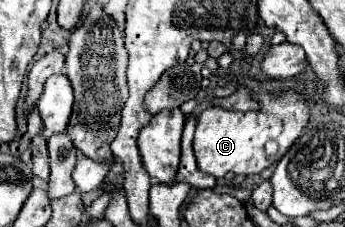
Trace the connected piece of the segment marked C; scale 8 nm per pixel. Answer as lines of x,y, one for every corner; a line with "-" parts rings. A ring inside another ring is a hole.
287,91
281,95
257,93
261,101
261,111
233,111
221,107
209,107
197,117
197,129
193,139
193,151
197,167
213,175
215,179
227,173
235,175
259,175
267,167
275,165
287,149
295,143
309,121
309,109
301,95

